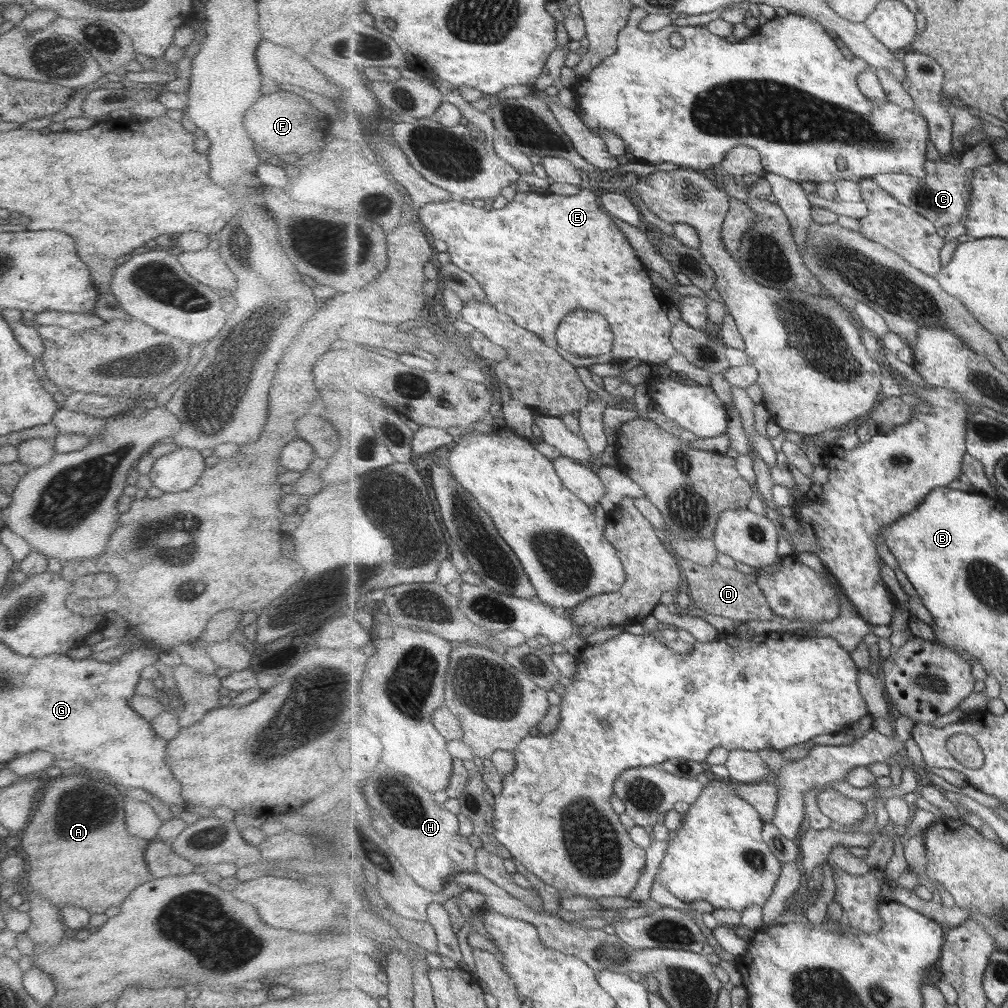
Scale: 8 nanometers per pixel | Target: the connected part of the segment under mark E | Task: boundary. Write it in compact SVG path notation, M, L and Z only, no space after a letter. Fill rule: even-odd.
M583 186L579 193L575 195L565 196L551 194L549 192L534 193L530 191L517 192L511 202L507 203L503 208L484 210L483 207L475 207L470 202L462 200L456 197L451 202L431 202L431 204L425 204L423 208L420 208L418 212L415 213L415 219L418 220L419 224L423 226L425 232L430 236L431 240L439 239L444 241L448 247L448 252L450 253L450 262L459 266L459 268L471 273L485 289L487 293L487 302L498 307L498 311L503 314L511 316L512 319L521 327L534 332L539 335L544 340L545 344L550 345L551 348L559 351L561 355L565 356L565 359L571 361L571 364L575 366L583 366L589 368L593 364L599 364L600 362L618 364L619 358L621 360L627 360L629 364L632 363L647 363L648 365L663 364L673 358L673 354L676 352L676 348L672 343L672 332L673 332L673 322L669 320L669 308L670 300L663 293L663 289L659 286L653 284L653 280L649 278L649 272L646 266L641 262L641 259L637 256L637 249L631 246L631 242L625 238L625 234L619 230L619 228L613 222L613 218L601 211L601 208L597 206L599 203L599 198L593 193L593 189ZM577 308L587 308L587 310L595 310L595 312L601 312L603 316L607 316L607 320L610 322L615 340L613 340L613 347L610 353L610 357L600 358L600 357L589 357L583 358L571 352L565 350L558 343L556 332L559 330L559 324L561 320L567 316L567 312L571 310L577 310Z

